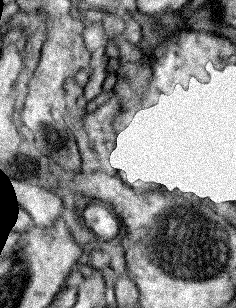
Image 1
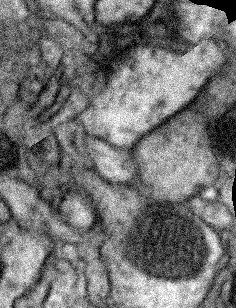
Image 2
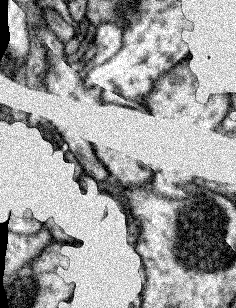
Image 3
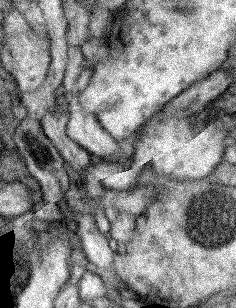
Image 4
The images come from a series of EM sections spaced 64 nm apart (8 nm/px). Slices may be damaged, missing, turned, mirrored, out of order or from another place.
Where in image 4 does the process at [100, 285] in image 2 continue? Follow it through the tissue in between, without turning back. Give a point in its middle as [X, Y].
[121, 229]

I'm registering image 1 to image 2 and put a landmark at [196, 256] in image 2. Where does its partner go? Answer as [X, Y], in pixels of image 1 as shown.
[222, 258]

